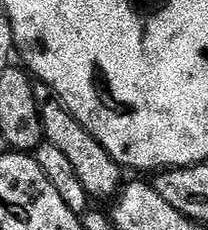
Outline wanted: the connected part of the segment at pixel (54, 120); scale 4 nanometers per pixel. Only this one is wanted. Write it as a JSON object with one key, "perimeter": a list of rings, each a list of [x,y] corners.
{"perimeter":[[[33,82],[32,92],[40,102],[42,129],[47,143],[55,145],[70,160],[74,173],[78,173],[78,181],[82,181],[82,189],[86,189],[86,193],[93,200],[108,198],[111,200],[122,186],[120,164],[114,161],[114,157],[110,157],[110,153],[106,153],[106,149],[102,149],[100,142],[60,104],[60,100],[53,97],[51,89],[45,83]]]}

